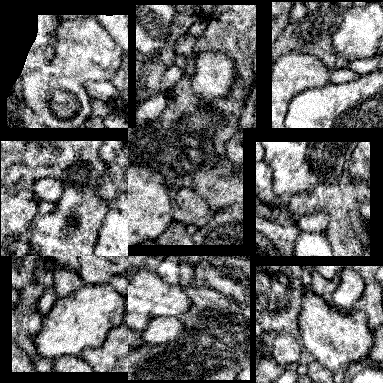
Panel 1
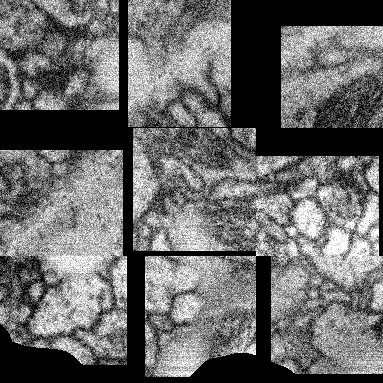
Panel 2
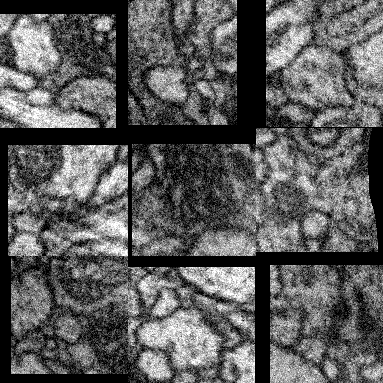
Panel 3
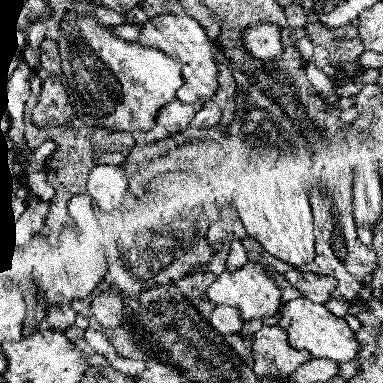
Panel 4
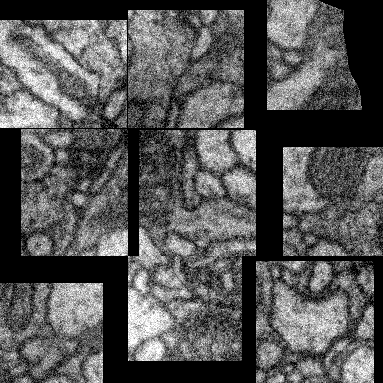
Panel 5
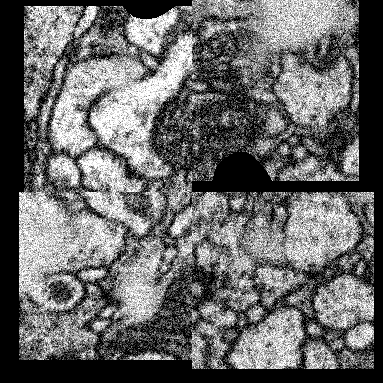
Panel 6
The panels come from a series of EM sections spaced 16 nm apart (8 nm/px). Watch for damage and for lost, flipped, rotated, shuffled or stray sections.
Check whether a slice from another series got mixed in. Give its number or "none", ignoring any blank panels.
none

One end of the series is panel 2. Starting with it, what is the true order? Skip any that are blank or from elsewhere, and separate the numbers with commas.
2, 3, 1, 4, 5, 6

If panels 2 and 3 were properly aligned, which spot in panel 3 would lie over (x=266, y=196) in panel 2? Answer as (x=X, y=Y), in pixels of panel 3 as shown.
(x=70, y=226)

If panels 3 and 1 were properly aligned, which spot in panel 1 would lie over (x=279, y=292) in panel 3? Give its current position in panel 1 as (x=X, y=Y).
(x=95, y=254)

